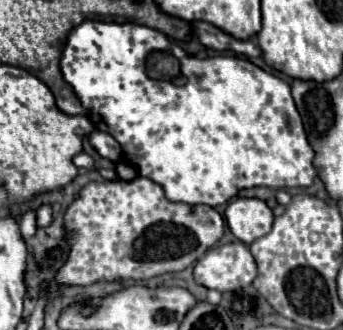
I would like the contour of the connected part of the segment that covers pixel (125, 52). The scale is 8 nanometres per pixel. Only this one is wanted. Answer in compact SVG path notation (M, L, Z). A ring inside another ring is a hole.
M89 20L89 22L83 22L81 26L75 26L69 32L67 46L65 46L63 58L61 58L61 72L63 72L65 82L69 82L73 86L73 90L75 90L75 94L81 98L81 104L89 110L93 126L97 130L103 130L103 132L107 130L121 144L121 148L125 152L125 162L129 162L131 166L135 166L139 170L139 176L145 176L145 178L157 182L163 188L167 200L171 200L171 202L207 204L207 206L215 208L219 204L229 202L243 188L255 188L255 186L267 186L267 188L275 188L275 190L279 190L279 188L297 188L297 186L307 188L307 186L313 184L313 180L317 176L317 168L313 164L315 152L313 152L309 140L307 140L307 134L305 134L305 128L303 128L303 120L297 114L297 108L295 108L289 84L285 80L281 80L279 76L275 76L271 72L265 72L263 68L255 66L253 62L249 62L245 57L215 56L202 59L187 54L179 44L175 44L173 40L169 40L159 30L153 30L153 28L147 28L147 26L139 26L139 24L131 24L131 22L115 24L115 22L93 22L93 20ZM153 50L171 52L179 60L181 74L185 78L185 82L181 86L177 86L173 82L165 82L165 80L153 80L153 78L147 76L147 72L145 72L145 60L147 60L147 56Z

